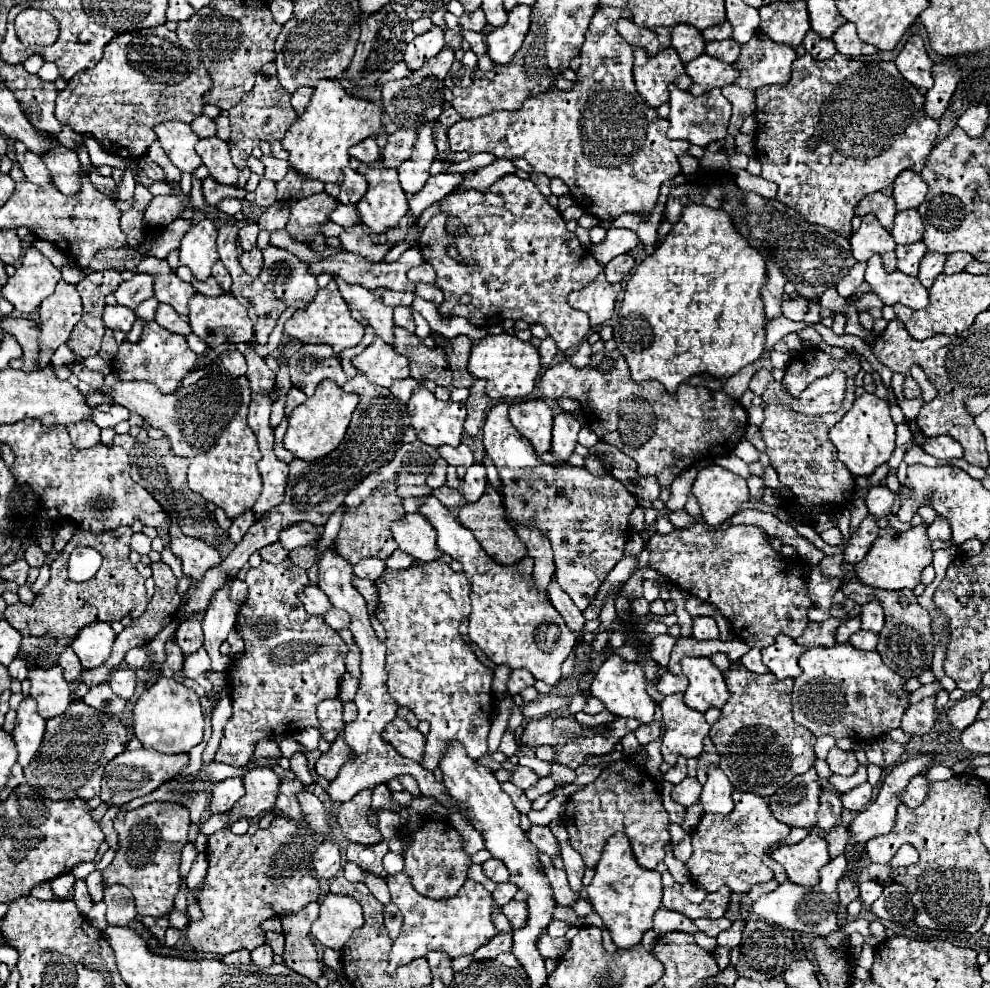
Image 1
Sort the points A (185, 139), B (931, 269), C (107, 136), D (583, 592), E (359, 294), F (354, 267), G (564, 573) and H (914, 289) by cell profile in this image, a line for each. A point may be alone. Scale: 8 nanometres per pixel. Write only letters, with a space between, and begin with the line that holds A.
A
B
C
D G
E
F
H

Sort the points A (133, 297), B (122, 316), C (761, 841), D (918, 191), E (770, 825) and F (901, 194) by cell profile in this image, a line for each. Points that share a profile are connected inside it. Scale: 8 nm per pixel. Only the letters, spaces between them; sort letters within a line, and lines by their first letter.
A
B
C E
D F

